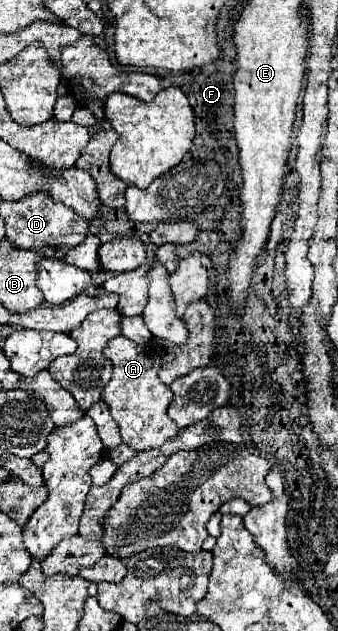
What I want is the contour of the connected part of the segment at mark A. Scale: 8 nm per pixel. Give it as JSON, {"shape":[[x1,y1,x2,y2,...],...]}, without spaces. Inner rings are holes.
{"shape":[[125,336,109,340,103,354,113,362,113,378,103,390,103,400,107,402,111,416,119,424,121,438,135,450,159,448,165,440,177,438,177,424,167,414,167,408,173,400,173,392,165,386,157,372,161,368,161,356,155,350,137,344]]}

